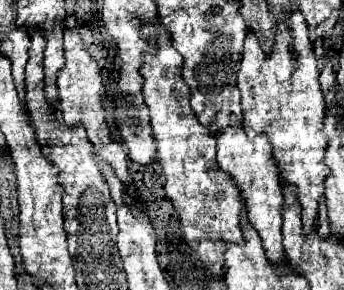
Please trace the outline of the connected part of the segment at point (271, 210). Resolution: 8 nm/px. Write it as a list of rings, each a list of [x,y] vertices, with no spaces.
[[[233,119],[233,127],[227,127],[221,135],[217,135],[217,163],[229,177],[233,177],[233,183],[243,195],[245,209],[247,209],[247,221],[251,227],[259,233],[265,249],[265,257],[273,265],[277,265],[277,271],[281,273],[281,265],[285,265],[285,253],[281,243],[281,207],[283,207],[283,193],[279,185],[279,171],[271,155],[271,145],[267,137],[257,135],[255,139],[249,139],[245,129],[239,127],[239,123]]]

